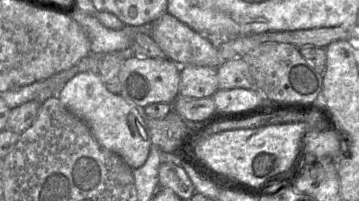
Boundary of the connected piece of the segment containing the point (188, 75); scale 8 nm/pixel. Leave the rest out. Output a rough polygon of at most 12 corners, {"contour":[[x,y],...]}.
{"contour":[[180,68],[179,96],[212,97],[217,68]]}

